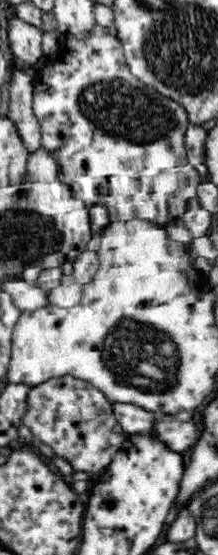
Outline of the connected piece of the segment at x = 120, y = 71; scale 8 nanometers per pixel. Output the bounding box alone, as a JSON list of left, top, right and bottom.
[32,24,201,228]

